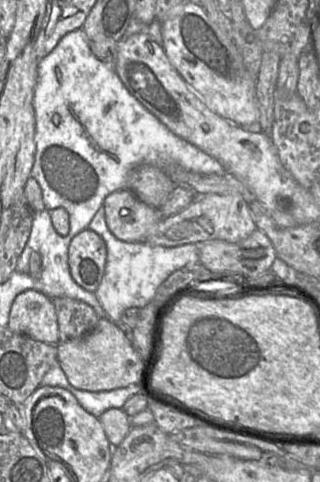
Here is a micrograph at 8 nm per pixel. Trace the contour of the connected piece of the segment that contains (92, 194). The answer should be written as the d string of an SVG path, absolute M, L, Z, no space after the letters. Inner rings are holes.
M82 29L64 35L56 47L40 59L34 90L33 108L35 113L35 158L31 176L38 182L44 208L34 212L30 236L17 261L16 271L29 273L29 259L35 250L42 259L40 279L45 279L40 292L49 298L68 297L90 305L99 318L107 318L95 292L85 290L72 278L68 263L68 248L79 232L89 229L89 223L103 206L105 198L112 192L126 189L129 172L139 165L153 165L164 169L172 164L199 174L225 174L222 164L180 138L149 112L124 86L114 69L100 61L89 47L89 39ZM63 208L69 215L69 232L59 235L51 220L54 209Z

